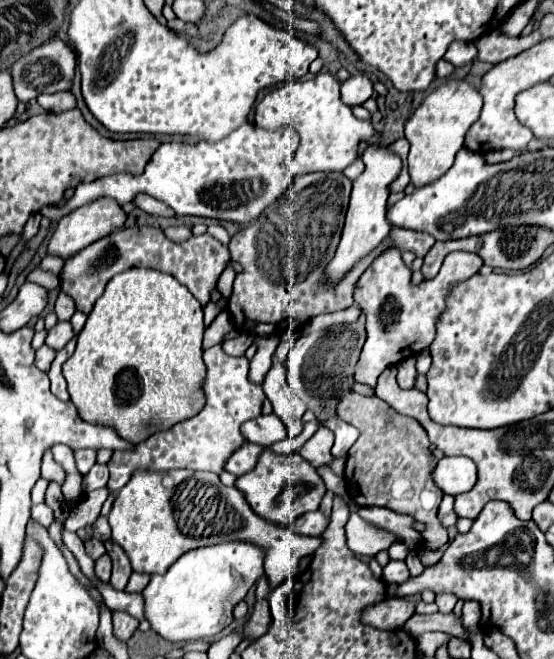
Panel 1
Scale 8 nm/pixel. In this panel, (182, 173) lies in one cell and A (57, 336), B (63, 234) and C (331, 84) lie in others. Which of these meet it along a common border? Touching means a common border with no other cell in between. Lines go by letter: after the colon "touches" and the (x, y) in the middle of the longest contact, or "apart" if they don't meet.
A: apart
B: touches (90, 202)
C: touches (293, 153)

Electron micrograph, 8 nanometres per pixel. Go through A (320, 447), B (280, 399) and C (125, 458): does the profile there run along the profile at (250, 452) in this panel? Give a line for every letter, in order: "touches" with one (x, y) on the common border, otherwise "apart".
A: apart
B: apart
C: touches (232, 453)

